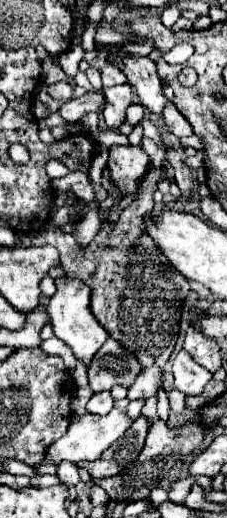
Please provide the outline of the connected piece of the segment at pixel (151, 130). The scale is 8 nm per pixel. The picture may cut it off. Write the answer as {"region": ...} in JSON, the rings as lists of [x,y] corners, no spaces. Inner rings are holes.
{"region":[[[143,118],[142,121],[139,123],[143,127],[143,136],[150,138],[152,137],[153,141],[159,145],[160,147],[164,148],[165,144],[161,140],[161,136],[157,127],[148,119]]]}

